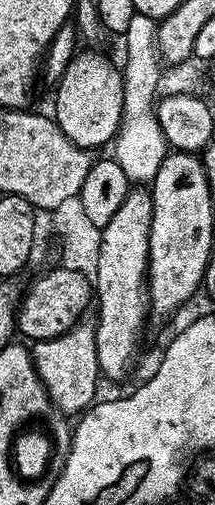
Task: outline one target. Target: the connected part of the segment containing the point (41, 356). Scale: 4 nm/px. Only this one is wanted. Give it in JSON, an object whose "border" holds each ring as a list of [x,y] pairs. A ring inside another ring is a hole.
{"border":[[[82,320],[59,336],[39,338],[32,343],[31,353],[37,375],[41,377],[50,400],[66,416],[80,415],[98,401],[97,381],[102,381],[103,375],[95,352],[96,331],[92,321]]]}

